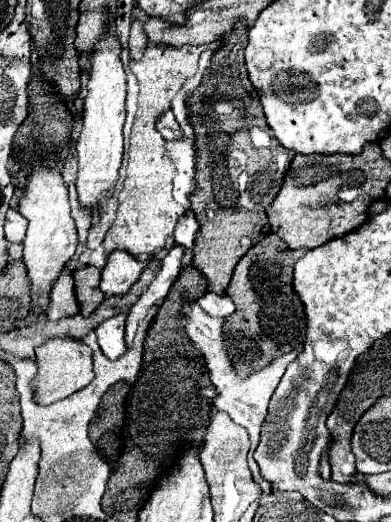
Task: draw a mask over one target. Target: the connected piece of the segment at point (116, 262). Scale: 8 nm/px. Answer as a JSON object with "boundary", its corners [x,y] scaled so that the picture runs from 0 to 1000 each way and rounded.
{"boundary":[[[320,479],[284,483],[274,506],[258,517],[258,559],[269,563],[315,563],[325,559],[366,521],[371,506],[355,502]]]}

